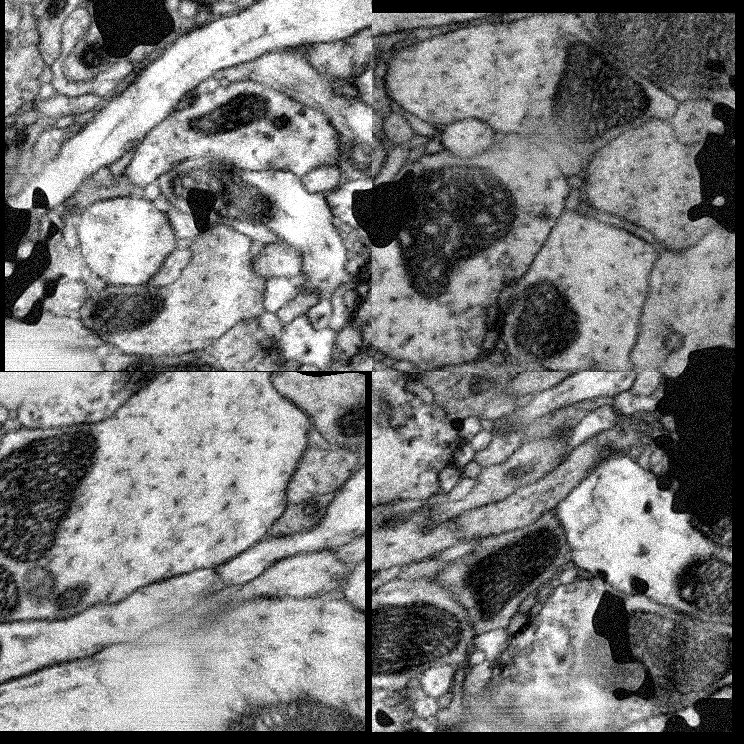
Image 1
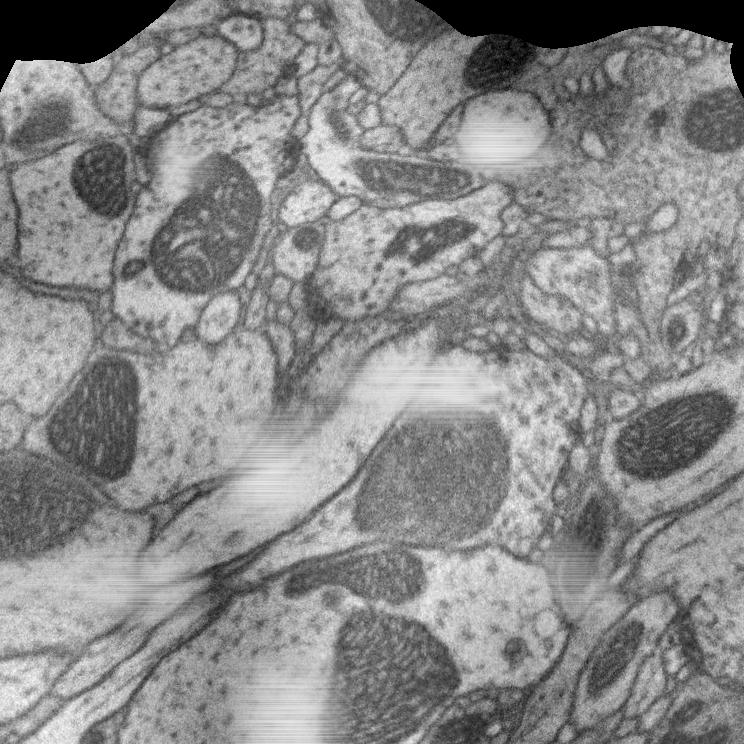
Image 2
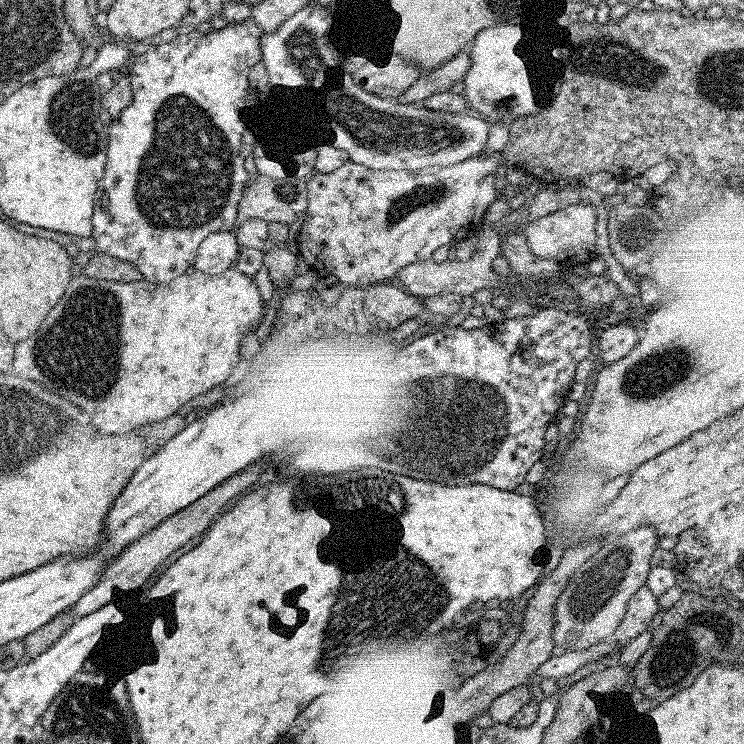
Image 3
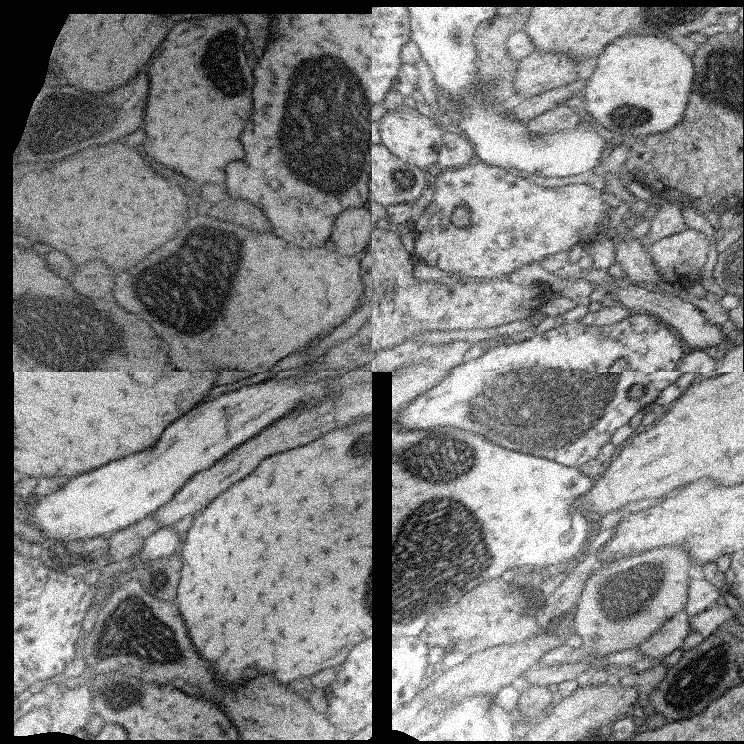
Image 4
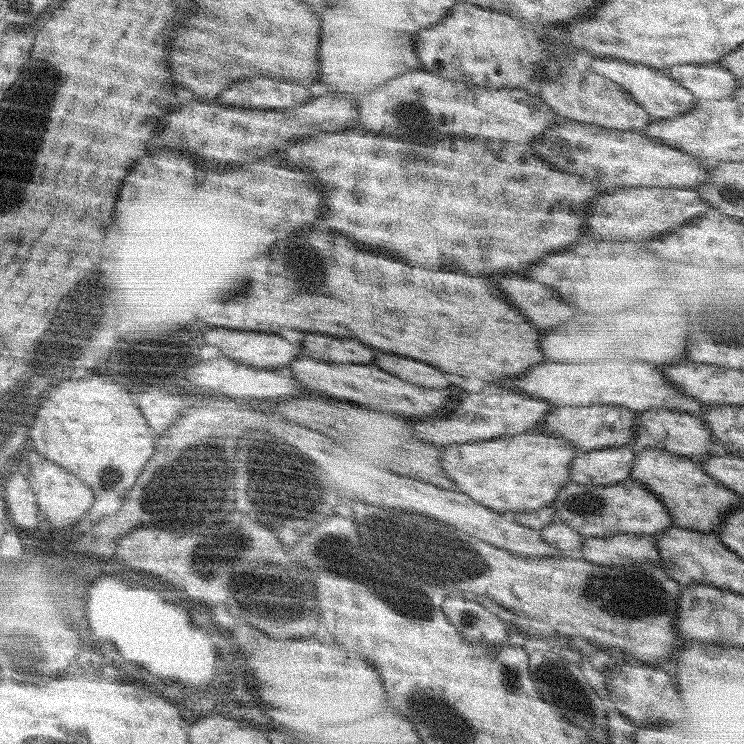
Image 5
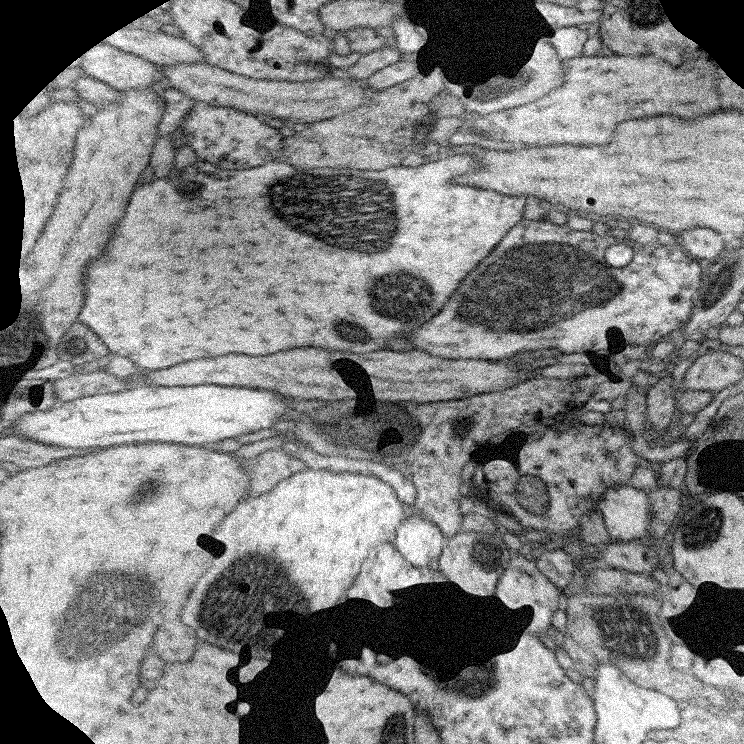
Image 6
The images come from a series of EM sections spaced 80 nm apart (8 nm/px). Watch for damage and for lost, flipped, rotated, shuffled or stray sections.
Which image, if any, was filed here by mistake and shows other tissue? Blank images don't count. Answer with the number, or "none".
5

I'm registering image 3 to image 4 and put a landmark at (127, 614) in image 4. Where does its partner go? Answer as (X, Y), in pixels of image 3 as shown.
(73, 697)

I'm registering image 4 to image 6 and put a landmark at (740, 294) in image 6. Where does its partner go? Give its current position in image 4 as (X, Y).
(715, 316)

